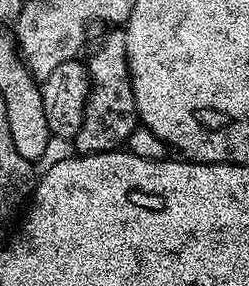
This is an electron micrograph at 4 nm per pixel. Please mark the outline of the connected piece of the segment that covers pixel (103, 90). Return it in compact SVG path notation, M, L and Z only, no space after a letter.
M124 32L107 34L102 39L101 46L90 55L89 61L87 60L87 68L89 70L89 98L85 104L83 123L75 138L76 152L78 154L106 153L112 149L120 149L128 142L130 135L139 128Z

